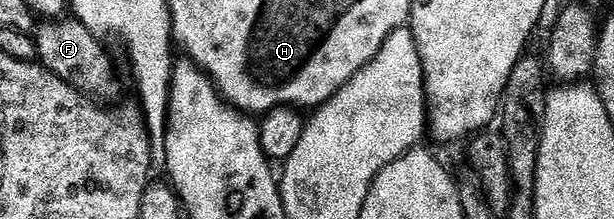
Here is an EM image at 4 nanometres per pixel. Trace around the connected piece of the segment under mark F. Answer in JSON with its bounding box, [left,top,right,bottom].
[34,18,120,102]

